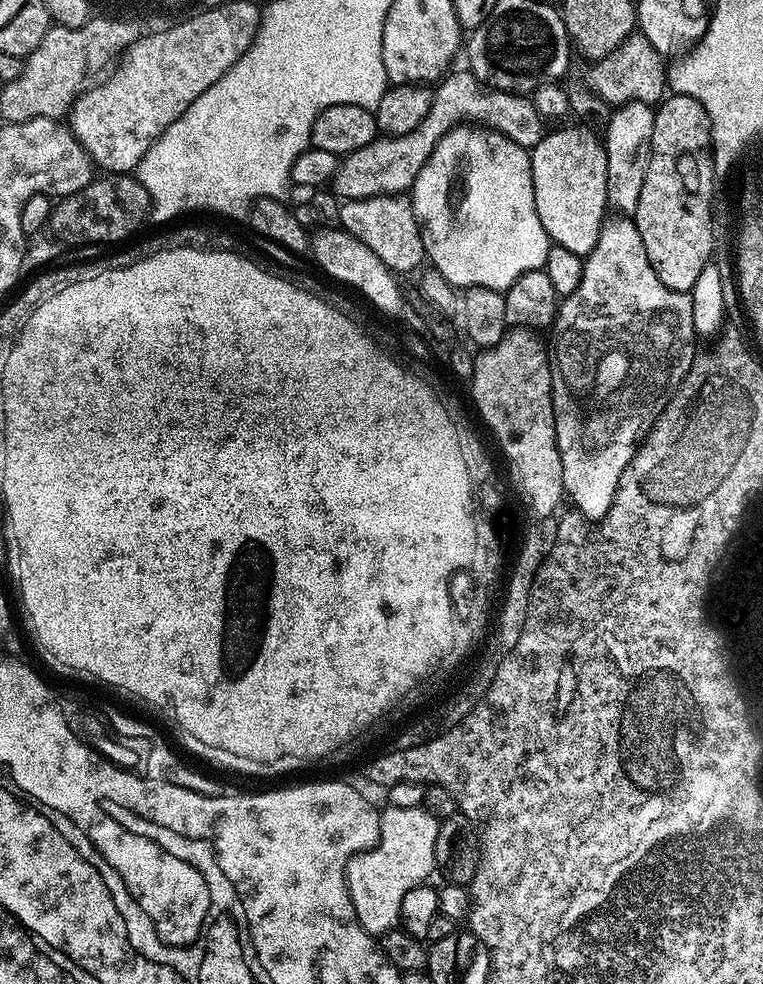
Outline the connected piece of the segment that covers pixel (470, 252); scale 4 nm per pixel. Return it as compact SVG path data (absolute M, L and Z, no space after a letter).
M465 122L451 128L434 146L410 189L412 209L424 239L424 255L458 290L486 286L504 292L522 274L543 269L550 241L534 206L534 178L529 149L487 126Z

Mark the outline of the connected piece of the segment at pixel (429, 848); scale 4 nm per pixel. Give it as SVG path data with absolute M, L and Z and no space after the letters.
M388 808L380 812L380 841L367 852L359 852L351 857L346 870L348 893L354 902L354 914L358 922L373 938L379 938L383 932L397 927L400 923L402 898L410 890L425 883L428 875L433 875L436 859L434 858L434 842L438 842L440 820L432 817L424 808Z

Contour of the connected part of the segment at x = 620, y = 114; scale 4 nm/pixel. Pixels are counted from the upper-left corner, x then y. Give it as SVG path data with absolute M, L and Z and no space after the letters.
M632 100L621 104L611 113L606 127L602 132L604 149L606 150L606 190L609 205L617 213L635 213L638 197L642 195L642 182L648 169L648 154L652 147L654 134L654 118L656 113L653 105Z

